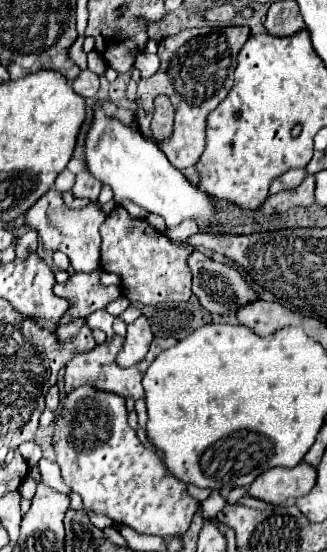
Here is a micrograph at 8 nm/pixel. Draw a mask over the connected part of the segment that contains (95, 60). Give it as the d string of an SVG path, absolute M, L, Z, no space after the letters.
M96 50L88 52L88 68L96 74L104 74L104 58Z

